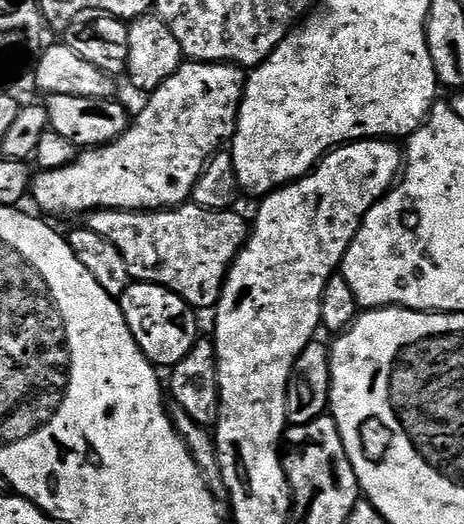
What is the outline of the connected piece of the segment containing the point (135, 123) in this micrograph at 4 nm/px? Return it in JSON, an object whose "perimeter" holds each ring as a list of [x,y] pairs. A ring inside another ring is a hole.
{"perimeter":[[[185,60],[180,67],[165,80],[157,90],[151,91],[147,95],[148,103],[140,110],[137,118],[131,119],[128,131],[122,136],[118,136],[114,141],[106,143],[104,146],[85,149],[77,153],[76,161],[66,168],[57,170],[40,170],[33,177],[30,187],[30,198],[33,198],[42,209],[45,215],[53,214],[56,218],[64,218],[67,214],[81,214],[87,216],[93,210],[167,210],[185,205],[192,197],[192,190],[198,184],[198,180],[204,175],[204,167],[212,160],[212,155],[221,149],[220,141],[231,139],[236,132],[236,120],[240,116],[240,99],[242,97],[242,87],[246,82],[246,74],[239,66],[233,66],[231,62],[193,62]]]}

